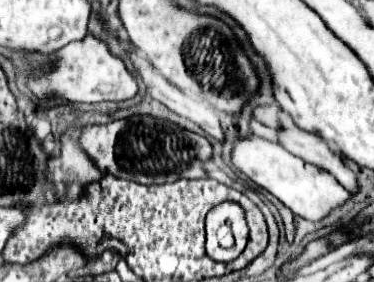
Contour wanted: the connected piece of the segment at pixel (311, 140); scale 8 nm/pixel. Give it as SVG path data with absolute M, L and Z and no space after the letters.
M289 121L283 123L283 127L277 131L277 135L279 135L279 143L289 153L297 155L299 159L303 159L307 163L315 163L315 165L331 171L331 175L335 175L335 179L349 193L357 191L355 173L351 173L351 169L345 167L345 163L341 161L341 157L331 149L329 143L325 143L325 139L319 139L319 135L303 131L303 129L295 127Z

